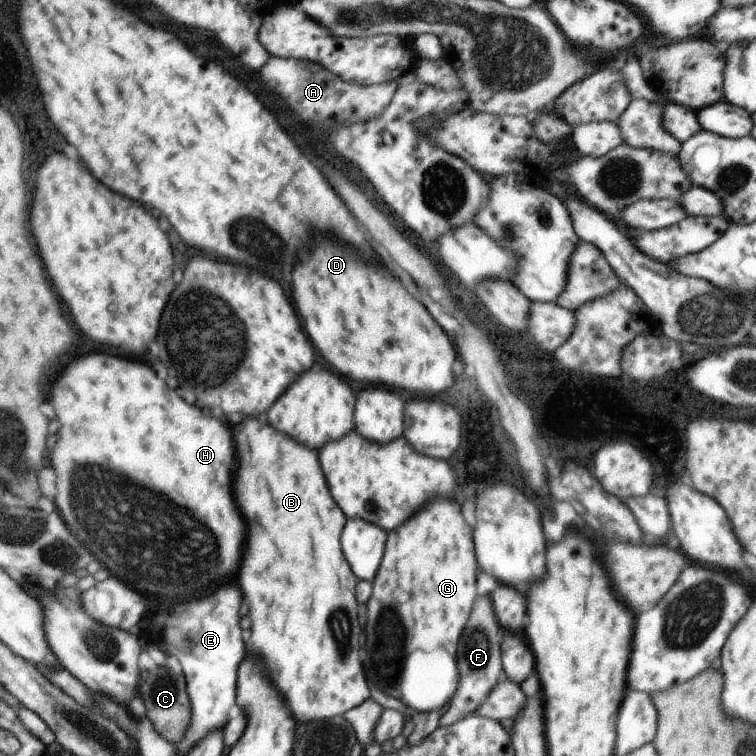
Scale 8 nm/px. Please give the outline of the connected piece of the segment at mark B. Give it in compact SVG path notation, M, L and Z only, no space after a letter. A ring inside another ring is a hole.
M243 416L243 420L233 426L231 434L237 456L231 486L235 492L235 504L239 504L247 524L243 564L239 566L239 584L243 584L243 592L247 592L247 610L251 618L251 638L247 638L245 648L267 652L271 672L275 672L275 684L279 684L283 696L291 700L295 720L299 720L301 726L311 720L343 715L369 698L364 670L361 670L357 658L361 632L357 624L357 602L353 596L357 580L339 546L339 532L345 524L345 516L329 496L315 450L297 444L267 424L257 424L257 418L253 416Z

